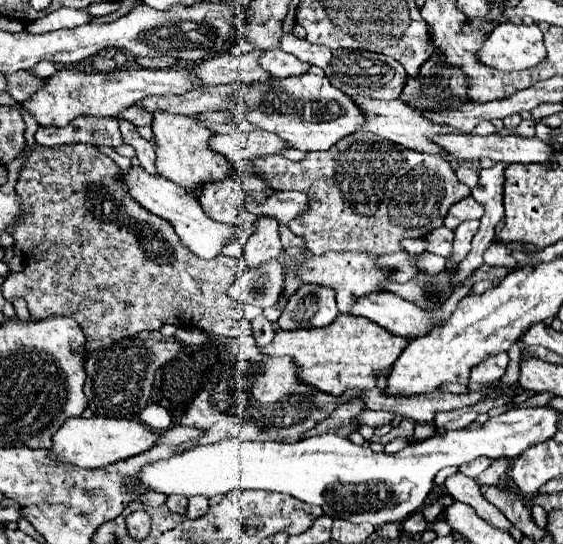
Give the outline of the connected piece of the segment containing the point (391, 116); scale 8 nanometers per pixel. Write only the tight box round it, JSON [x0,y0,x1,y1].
[349,95,453,161]

